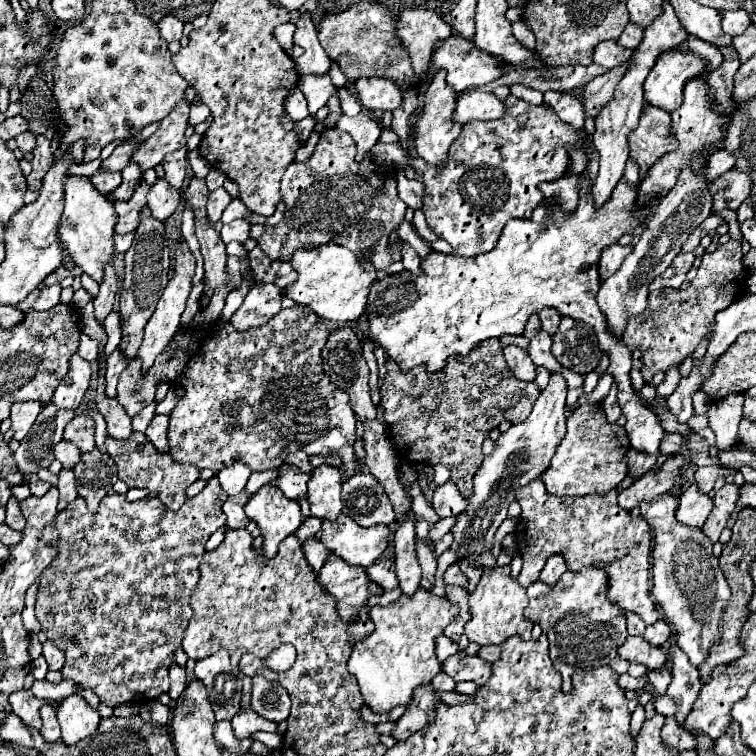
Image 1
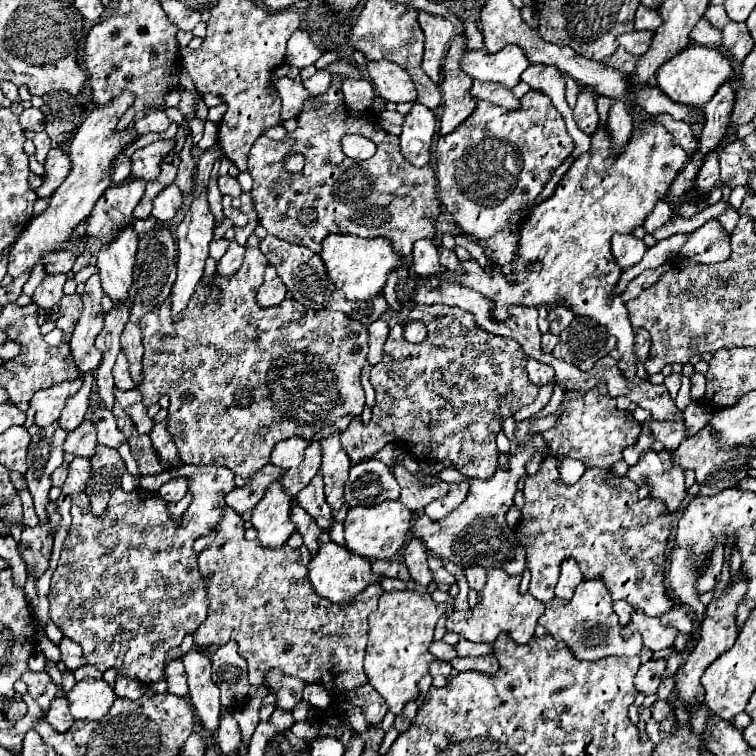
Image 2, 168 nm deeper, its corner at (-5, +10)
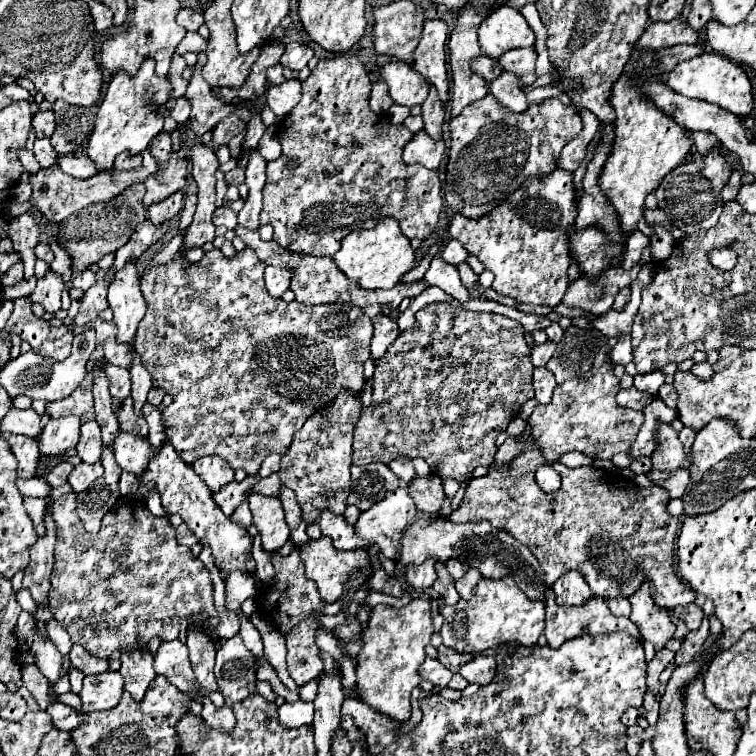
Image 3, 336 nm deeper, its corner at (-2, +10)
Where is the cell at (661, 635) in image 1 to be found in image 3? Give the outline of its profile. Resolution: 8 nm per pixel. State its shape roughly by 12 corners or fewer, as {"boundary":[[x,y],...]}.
{"boundary":[[685,604],[671,610],[673,616],[685,620],[689,630],[697,630],[703,610],[697,604]]}

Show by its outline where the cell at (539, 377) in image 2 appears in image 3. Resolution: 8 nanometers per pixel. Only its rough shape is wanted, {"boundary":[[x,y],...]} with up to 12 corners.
{"boundary":[[535,368],[533,388],[539,404],[551,402],[555,376],[547,368]]}

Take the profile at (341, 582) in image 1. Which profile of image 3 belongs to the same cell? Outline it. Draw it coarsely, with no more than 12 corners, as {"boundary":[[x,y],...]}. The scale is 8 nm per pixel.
{"boundary":[[321,536],[299,548],[323,602],[337,602],[367,550],[337,550]]}

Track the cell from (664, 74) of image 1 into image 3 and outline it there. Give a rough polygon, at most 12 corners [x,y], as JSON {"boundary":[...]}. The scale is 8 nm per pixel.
{"boundary":[[721,54],[679,62],[667,86],[735,116],[753,110],[745,70]]}

